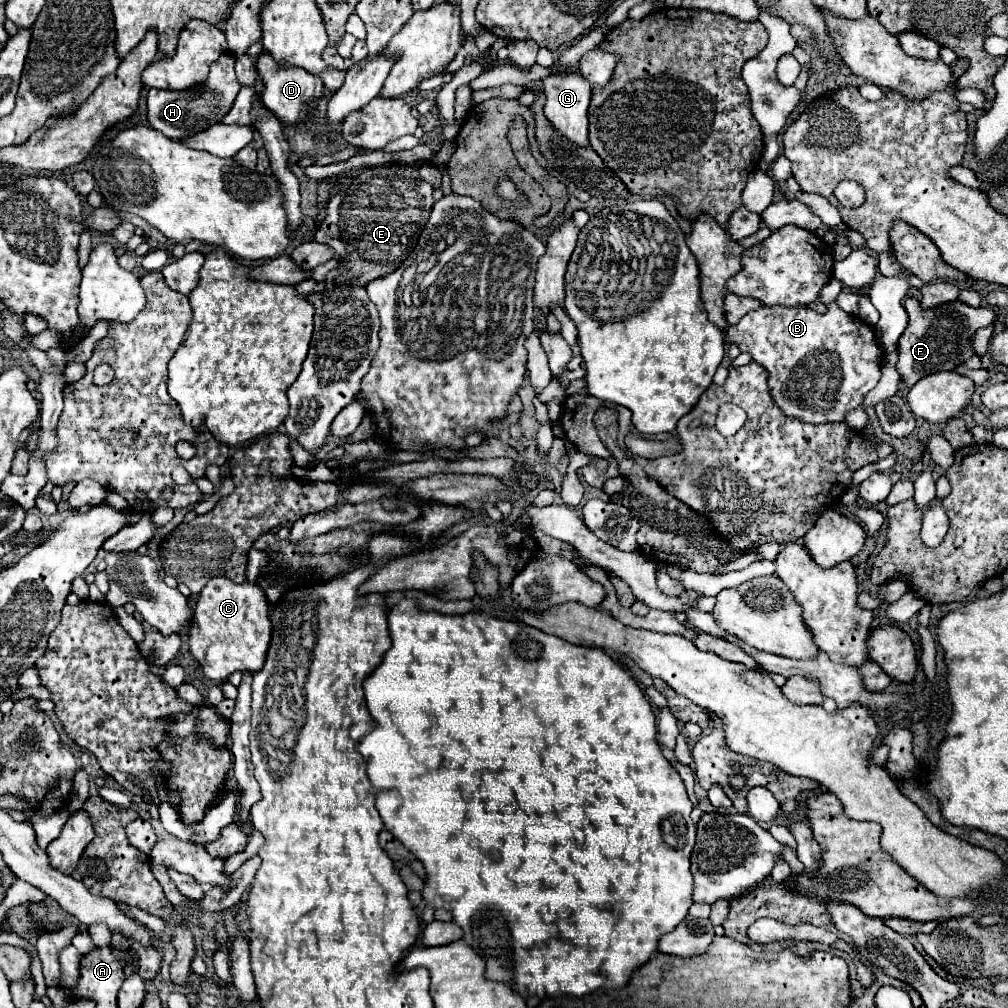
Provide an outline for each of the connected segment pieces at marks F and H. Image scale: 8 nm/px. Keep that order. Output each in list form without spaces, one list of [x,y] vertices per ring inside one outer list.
[[[906,298],[904,302],[906,312],[908,312],[908,328],[904,330],[898,350],[900,350],[900,360],[896,364],[898,372],[902,374],[906,386],[914,386],[920,378],[932,374],[932,372],[942,372],[942,370],[956,370],[960,364],[970,360],[974,356],[974,334],[980,328],[990,326],[996,320],[994,310],[990,308],[972,308],[960,300],[940,304],[936,308],[922,308],[922,304],[916,298]]]
[[[220,58],[218,62],[214,62],[210,66],[208,80],[202,86],[198,86],[196,90],[198,90],[198,96],[188,98],[188,92],[170,92],[170,90],[150,88],[150,92],[148,92],[148,122],[150,122],[150,126],[172,140],[180,140],[180,138],[192,136],[192,134],[202,132],[204,128],[220,122],[228,114],[228,110],[240,90],[236,74],[234,74],[234,66],[226,66]]]

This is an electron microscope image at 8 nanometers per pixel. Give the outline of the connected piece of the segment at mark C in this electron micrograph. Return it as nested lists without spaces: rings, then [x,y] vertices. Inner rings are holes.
[[[226,576],[208,580],[194,606],[192,626],[188,632],[190,654],[198,660],[206,678],[222,682],[232,672],[260,670],[272,634],[268,612],[268,600],[264,600],[264,592],[260,592],[256,584],[236,584]]]

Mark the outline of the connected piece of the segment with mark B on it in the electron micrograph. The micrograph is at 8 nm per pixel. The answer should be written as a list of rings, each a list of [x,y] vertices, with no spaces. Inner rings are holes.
[[[834,300],[826,304],[826,312],[820,314],[810,306],[784,308],[784,306],[762,306],[748,312],[738,324],[728,326],[726,338],[742,352],[750,354],[756,364],[768,372],[768,388],[776,404],[788,418],[796,418],[806,424],[832,424],[844,422],[846,414],[856,410],[864,396],[880,382],[880,368],[884,352],[876,340],[876,330],[864,324],[860,318],[846,314]]]

